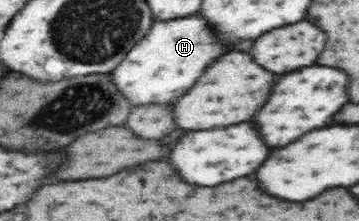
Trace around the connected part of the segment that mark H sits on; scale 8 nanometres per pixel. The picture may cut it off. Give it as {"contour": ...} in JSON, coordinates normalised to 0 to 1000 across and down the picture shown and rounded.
{"contour":[[[554,77],[432,95],[398,186],[370,204],[331,303],[304,330],[304,357],[365,475],[471,466],[543,376],[554,321],[565,321],[588,267],[604,267],[621,240],[632,231],[621,231],[621,213],[599,213],[599,176],[577,158],[577,122],[565,122],[565,86]]]}

